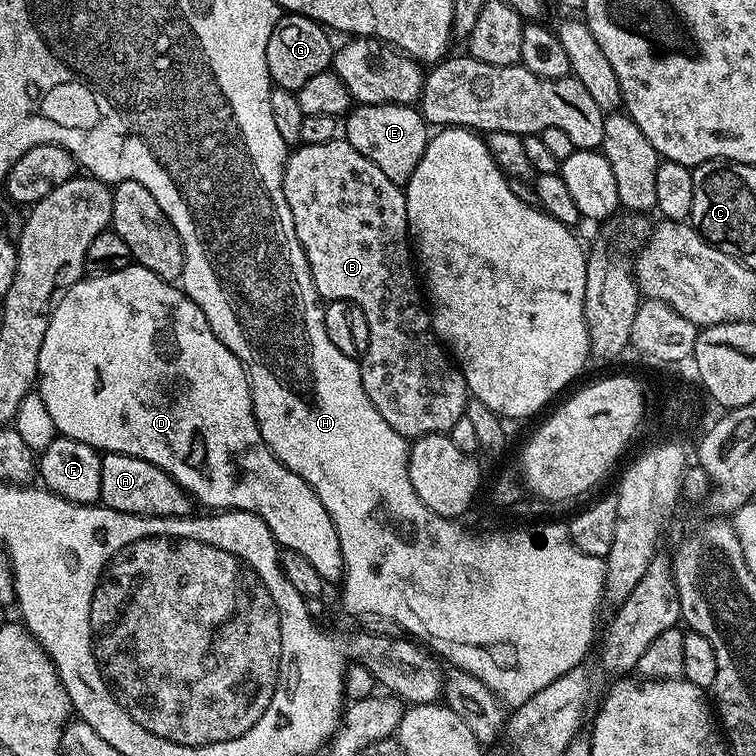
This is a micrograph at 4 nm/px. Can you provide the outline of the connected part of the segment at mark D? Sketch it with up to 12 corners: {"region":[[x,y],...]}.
{"region":[[135,262],[52,312],[59,435],[261,516],[325,582],[326,506],[268,449],[244,363]]}

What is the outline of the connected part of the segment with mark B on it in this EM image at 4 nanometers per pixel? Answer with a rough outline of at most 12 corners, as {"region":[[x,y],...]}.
{"region":[[347,140],[282,190],[321,298],[366,314],[359,361],[405,438],[451,433],[464,373],[432,329],[404,188]]}

